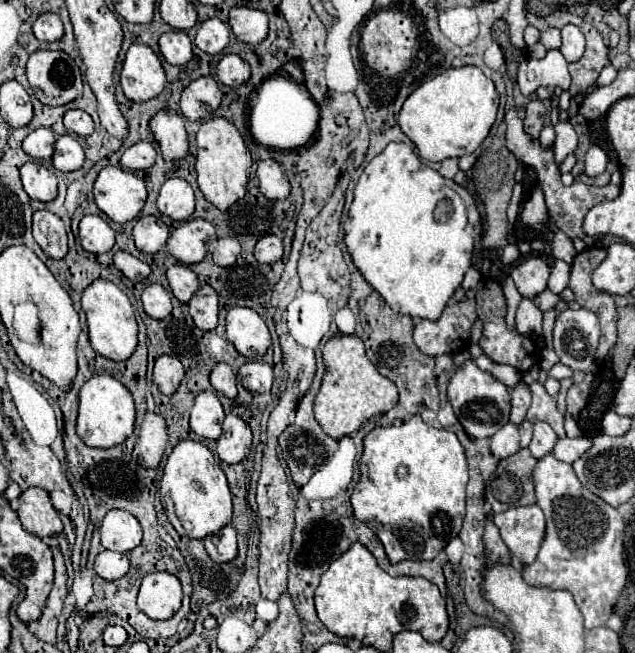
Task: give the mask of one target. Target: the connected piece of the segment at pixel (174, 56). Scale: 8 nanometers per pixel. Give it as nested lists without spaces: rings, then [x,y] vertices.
[[[168,31],[160,37],[160,51],[170,65],[186,65],[192,59],[192,43],[184,31]]]

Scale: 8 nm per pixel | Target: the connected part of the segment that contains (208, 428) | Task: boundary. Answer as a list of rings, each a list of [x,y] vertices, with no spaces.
[[[204,391],[196,395],[190,415],[192,431],[204,439],[218,439],[222,435],[222,421],[224,421],[224,409],[216,393]]]

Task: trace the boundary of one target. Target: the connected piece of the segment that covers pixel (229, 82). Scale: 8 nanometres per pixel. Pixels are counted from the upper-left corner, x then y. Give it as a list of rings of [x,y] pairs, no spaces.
[[[224,55],[216,67],[218,79],[226,87],[240,87],[250,79],[250,65],[242,61],[238,55]]]

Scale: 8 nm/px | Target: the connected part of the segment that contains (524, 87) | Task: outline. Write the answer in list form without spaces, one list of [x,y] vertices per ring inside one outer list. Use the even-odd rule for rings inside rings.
[[[548,49],[544,59],[526,59],[518,69],[518,87],[522,95],[532,95],[538,87],[560,87],[568,91],[570,73],[564,55],[558,49]]]

